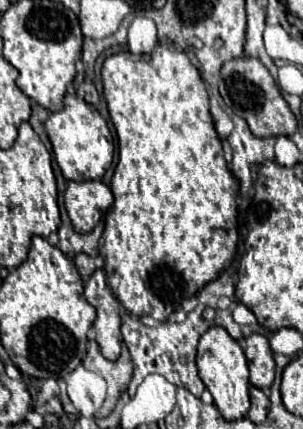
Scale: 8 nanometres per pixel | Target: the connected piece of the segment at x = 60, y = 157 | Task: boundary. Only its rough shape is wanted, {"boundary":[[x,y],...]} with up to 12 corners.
{"boundary":[[66,96],[46,132],[66,180],[100,180],[114,140],[94,106]]}

